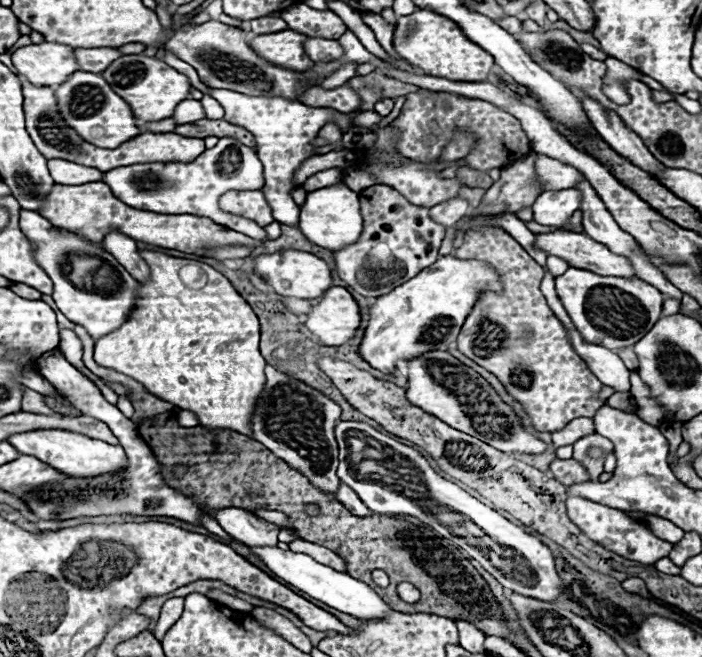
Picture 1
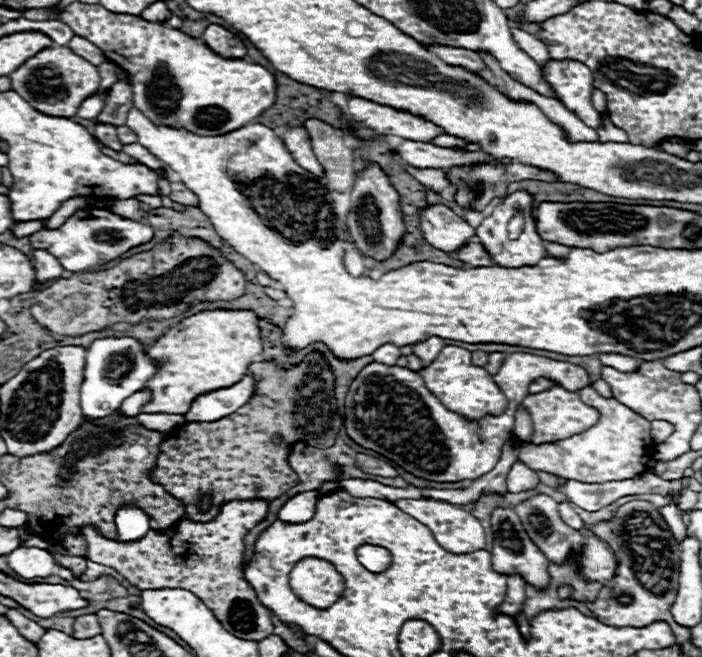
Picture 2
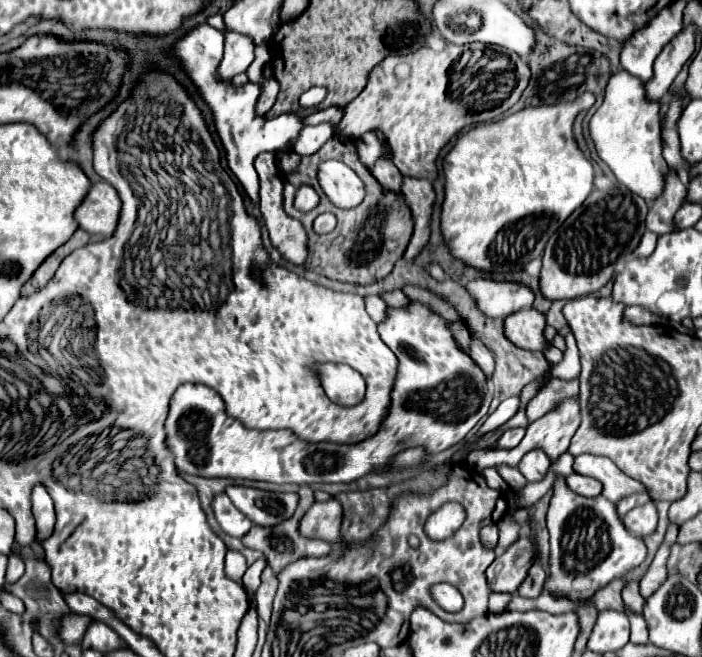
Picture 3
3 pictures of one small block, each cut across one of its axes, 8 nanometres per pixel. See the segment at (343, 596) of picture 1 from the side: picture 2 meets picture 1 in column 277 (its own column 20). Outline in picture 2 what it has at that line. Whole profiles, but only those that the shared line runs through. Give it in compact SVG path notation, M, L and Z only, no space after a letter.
M16 548L8 556L10 568L20 578L36 578L36 576L50 576L56 572L56 560L48 550L42 548Z

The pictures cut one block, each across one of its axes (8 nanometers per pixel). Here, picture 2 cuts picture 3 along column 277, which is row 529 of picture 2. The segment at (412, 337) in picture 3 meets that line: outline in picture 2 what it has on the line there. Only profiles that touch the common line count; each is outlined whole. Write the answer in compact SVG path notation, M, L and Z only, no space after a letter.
M398 500L394 504L398 504L398 508L402 508L402 512L406 512L406 514L414 516L418 522L426 524L432 530L436 542L454 554L468 554L468 552L485 549L485 533L480 520L456 504L436 502L436 500Z

